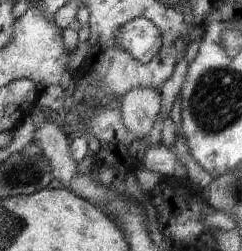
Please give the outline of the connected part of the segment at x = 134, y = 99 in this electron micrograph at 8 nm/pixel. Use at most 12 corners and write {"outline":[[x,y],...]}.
{"outline":[[133,88],[121,101],[121,120],[145,138],[161,110],[155,88]]}

